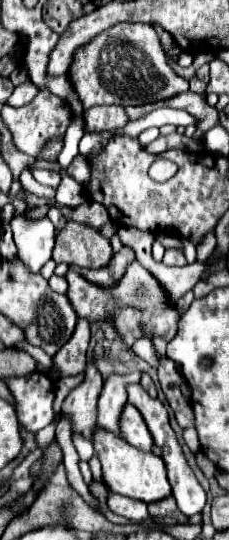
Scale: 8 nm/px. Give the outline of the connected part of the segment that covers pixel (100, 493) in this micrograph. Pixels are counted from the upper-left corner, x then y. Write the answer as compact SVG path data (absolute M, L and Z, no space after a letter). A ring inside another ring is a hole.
M92 481L90 485L88 485L88 489L90 489L90 493L94 495L94 499L98 501L98 511L108 519L108 521L112 521L112 523L117 524L131 524L137 523L126 518L121 517L120 515L116 515L116 513L112 513L110 509L108 509L108 505L106 505L106 499L108 499L108 491L106 491L106 487L100 483L100 481Z

